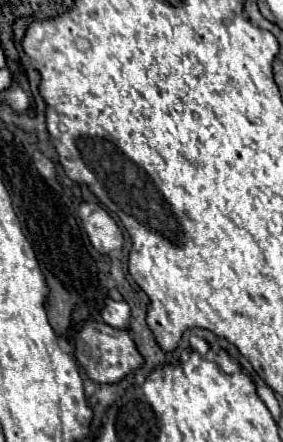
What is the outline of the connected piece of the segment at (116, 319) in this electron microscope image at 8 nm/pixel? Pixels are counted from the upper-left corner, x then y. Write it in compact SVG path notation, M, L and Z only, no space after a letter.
M104 300L104 308L100 310L102 320L114 328L126 328L128 326L128 318L130 318L130 306L122 300Z

